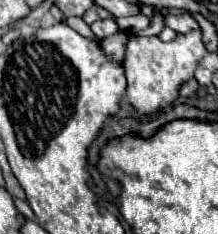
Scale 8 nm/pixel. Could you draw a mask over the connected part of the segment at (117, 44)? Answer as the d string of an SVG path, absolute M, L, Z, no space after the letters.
M118 32L118 34L102 40L102 48L104 48L106 56L108 56L110 60L122 62L122 60L124 60L124 52L126 52L126 44L128 44L128 40L130 40L132 36L134 36L134 34L130 34L130 32Z

